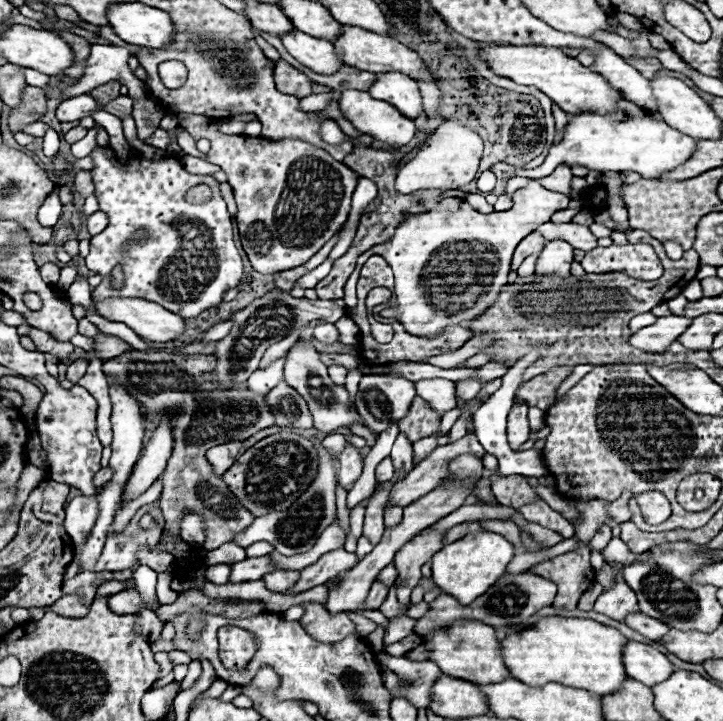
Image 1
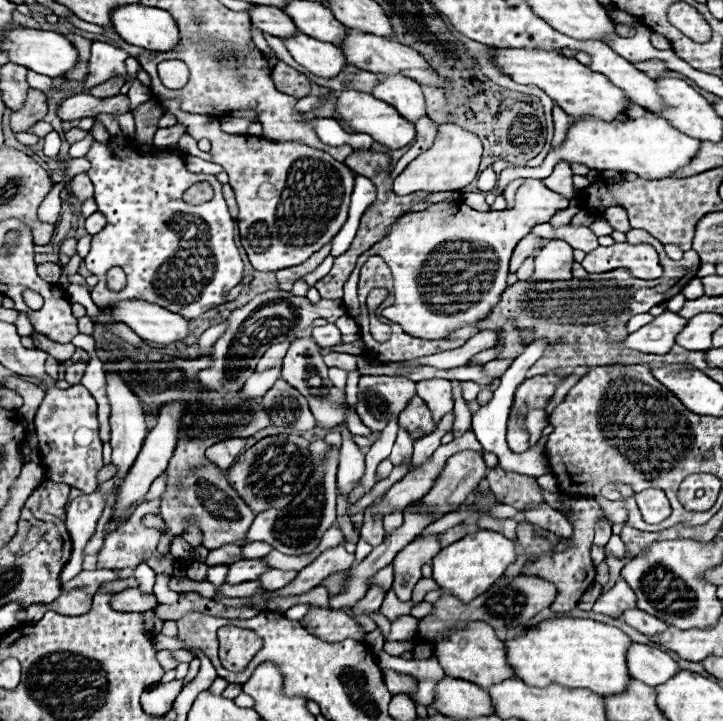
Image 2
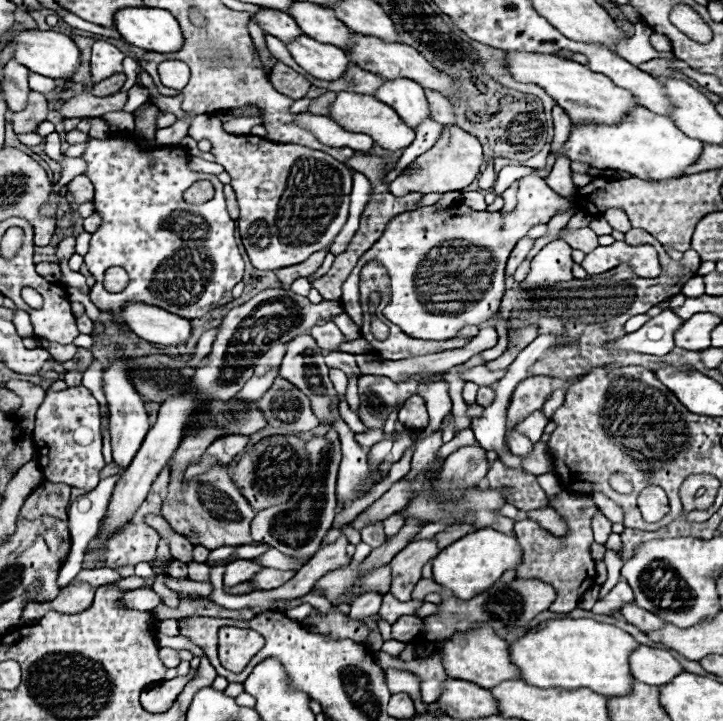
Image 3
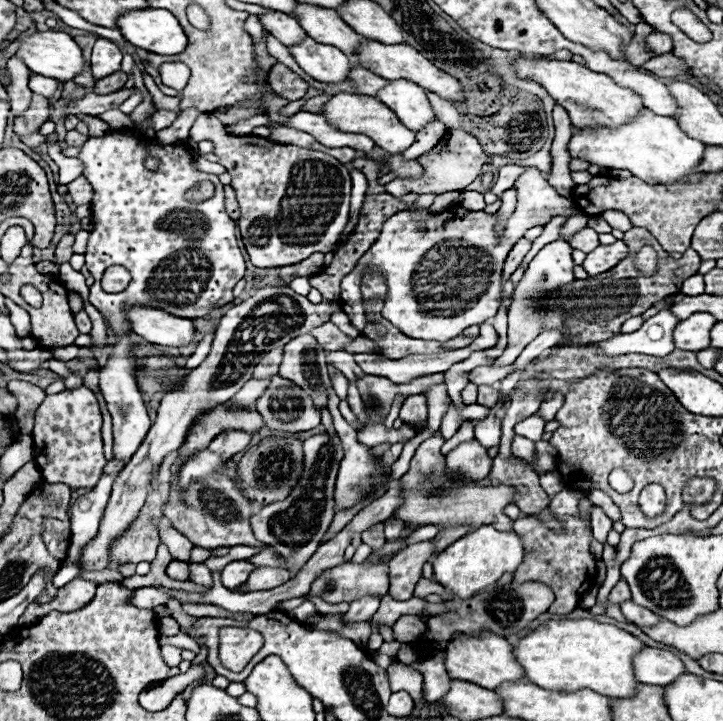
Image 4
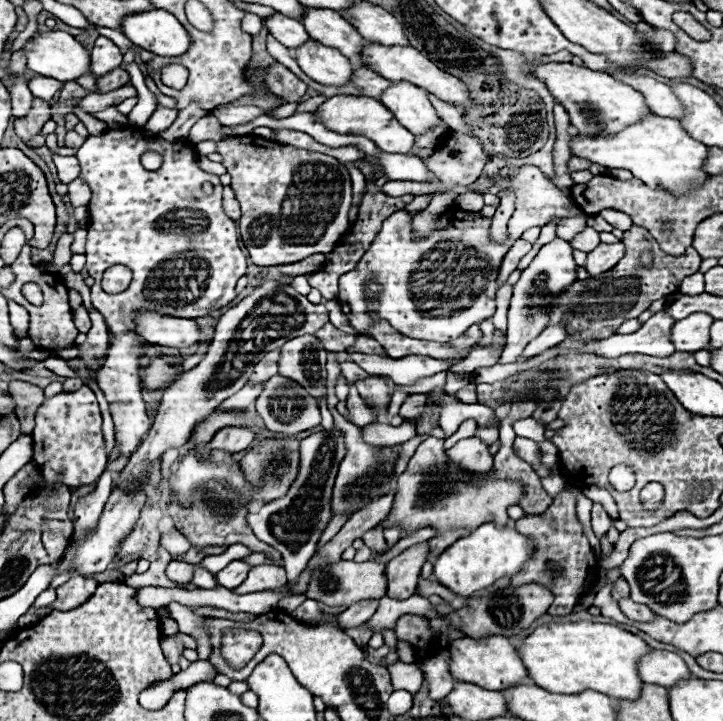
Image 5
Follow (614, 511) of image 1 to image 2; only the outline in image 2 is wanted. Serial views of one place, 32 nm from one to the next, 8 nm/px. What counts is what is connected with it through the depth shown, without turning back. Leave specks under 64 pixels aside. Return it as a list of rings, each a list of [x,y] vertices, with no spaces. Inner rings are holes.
[[[596,496],[596,500],[598,500],[600,506],[604,508],[606,518],[608,518],[610,522],[614,522],[614,524],[624,524],[624,522],[628,520],[628,510],[624,508],[624,502],[622,502],[622,500],[612,502],[612,500],[600,498],[600,496]]]

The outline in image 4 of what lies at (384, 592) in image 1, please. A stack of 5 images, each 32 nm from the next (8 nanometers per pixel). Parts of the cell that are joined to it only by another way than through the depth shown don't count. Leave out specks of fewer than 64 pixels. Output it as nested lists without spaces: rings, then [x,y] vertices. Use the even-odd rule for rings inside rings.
[[[364,596],[358,598],[350,604],[350,610],[344,614],[346,622],[368,622],[376,610],[380,606],[380,598],[378,596]]]

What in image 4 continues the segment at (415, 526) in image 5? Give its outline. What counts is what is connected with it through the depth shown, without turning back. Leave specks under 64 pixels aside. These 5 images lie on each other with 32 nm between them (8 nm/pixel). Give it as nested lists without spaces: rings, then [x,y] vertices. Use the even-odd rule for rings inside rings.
[[[430,436],[424,440],[410,462],[410,470],[400,478],[404,486],[404,504],[400,510],[396,510],[396,518],[400,518],[406,524],[412,526],[426,526],[426,524],[440,524],[442,528],[448,526],[472,526],[480,528],[484,524],[492,524],[496,530],[512,530],[510,518],[504,516],[504,506],[514,502],[514,488],[512,486],[480,486],[468,484],[468,486],[452,486],[448,478],[444,478],[444,456],[440,454],[440,446],[444,440],[440,436]],[[442,482],[448,484],[448,488],[442,488]]]

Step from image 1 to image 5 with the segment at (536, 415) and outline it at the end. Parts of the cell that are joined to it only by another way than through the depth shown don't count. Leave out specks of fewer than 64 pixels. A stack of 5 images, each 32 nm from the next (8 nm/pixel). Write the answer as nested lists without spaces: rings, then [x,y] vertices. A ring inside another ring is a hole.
[[[536,418],[516,420],[514,422],[514,432],[516,432],[516,436],[530,438],[534,442],[542,442],[544,440],[544,424],[540,420],[536,420]]]

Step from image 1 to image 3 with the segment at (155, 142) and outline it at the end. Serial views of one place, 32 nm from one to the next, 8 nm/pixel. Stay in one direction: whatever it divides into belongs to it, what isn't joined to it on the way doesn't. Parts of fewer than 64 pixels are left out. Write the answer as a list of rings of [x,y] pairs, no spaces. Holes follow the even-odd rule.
[[[178,120],[174,126],[170,128],[160,128],[156,132],[156,146],[176,146],[184,136],[188,134],[188,122]]]

